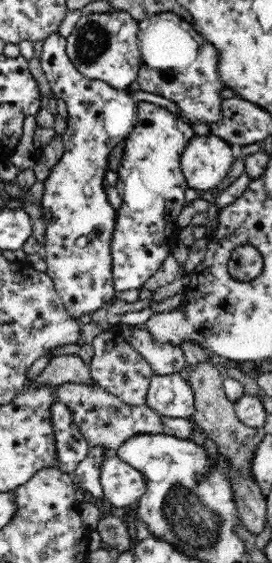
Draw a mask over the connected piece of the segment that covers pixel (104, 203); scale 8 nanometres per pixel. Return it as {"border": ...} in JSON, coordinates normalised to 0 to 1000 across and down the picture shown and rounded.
{"border":[[[213,59],[184,60],[158,73],[147,110],[165,137],[206,174],[243,181],[246,202],[239,204],[239,233],[224,240],[235,252],[235,270],[173,316],[162,320],[162,341],[147,366],[158,389],[173,398],[162,440],[173,446],[165,467],[169,487],[188,492],[199,510],[235,536],[239,547],[265,556],[276,567],[298,558],[331,558],[390,545],[390,540],[419,531],[423,510],[415,501],[412,456],[401,430],[412,428],[419,396],[426,394],[426,373],[401,362],[386,345],[386,302],[393,302],[393,281],[401,270],[456,252],[474,242],[504,213],[504,181],[478,163],[415,156],[368,142],[313,139],[246,101],[243,69]]]}

